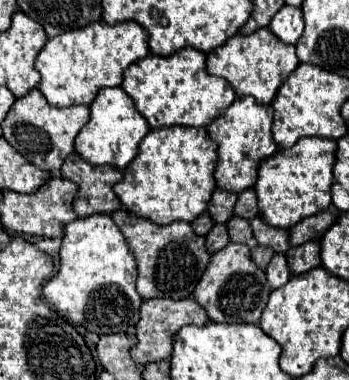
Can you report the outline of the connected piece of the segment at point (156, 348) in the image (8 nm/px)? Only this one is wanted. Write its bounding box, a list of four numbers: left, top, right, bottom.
[130,299,208,363]

